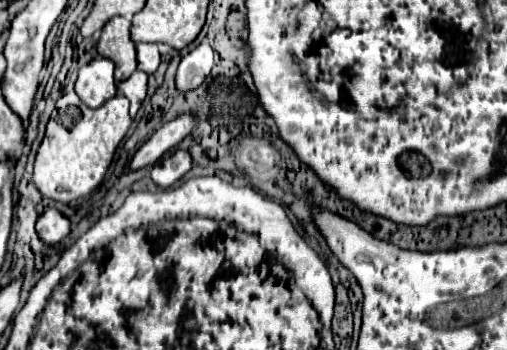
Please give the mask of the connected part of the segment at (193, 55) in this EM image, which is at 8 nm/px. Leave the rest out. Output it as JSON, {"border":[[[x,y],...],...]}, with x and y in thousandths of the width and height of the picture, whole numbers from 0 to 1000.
{"border":[[[394,123],[379,146],[371,146],[351,186],[351,209],[347,209],[351,260],[371,260],[402,237],[406,220],[414,214],[418,180],[422,180],[418,134],[410,123]]]}

